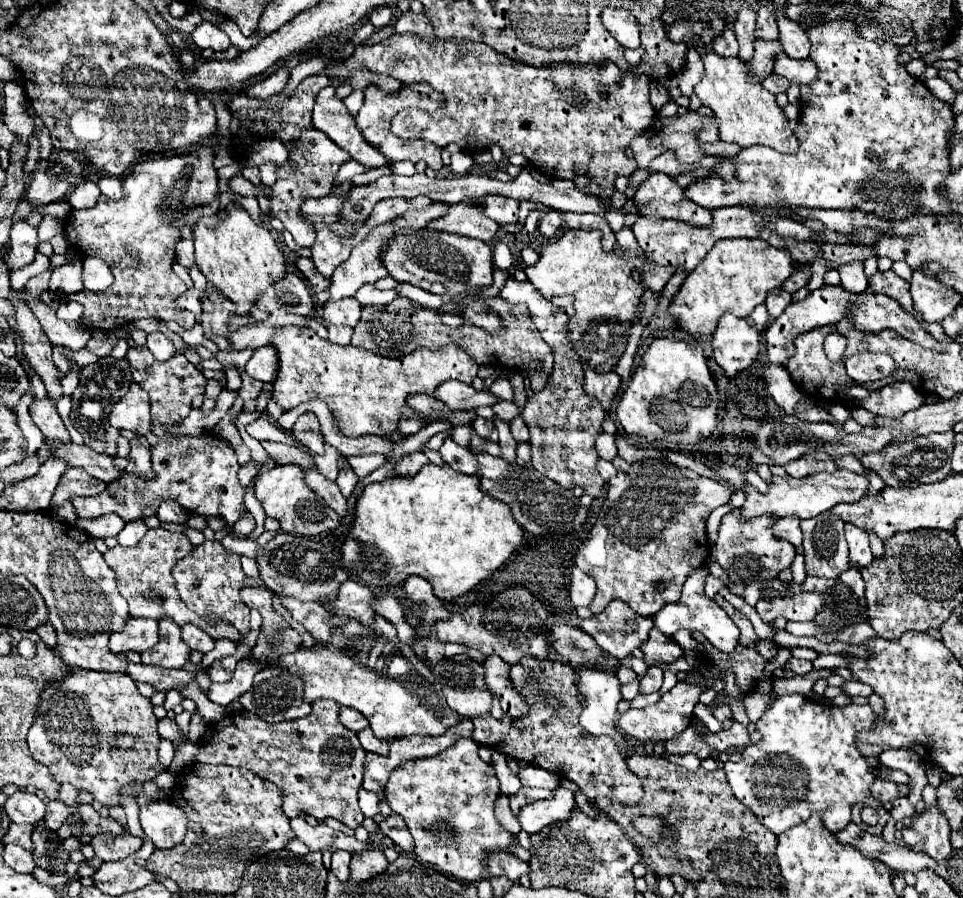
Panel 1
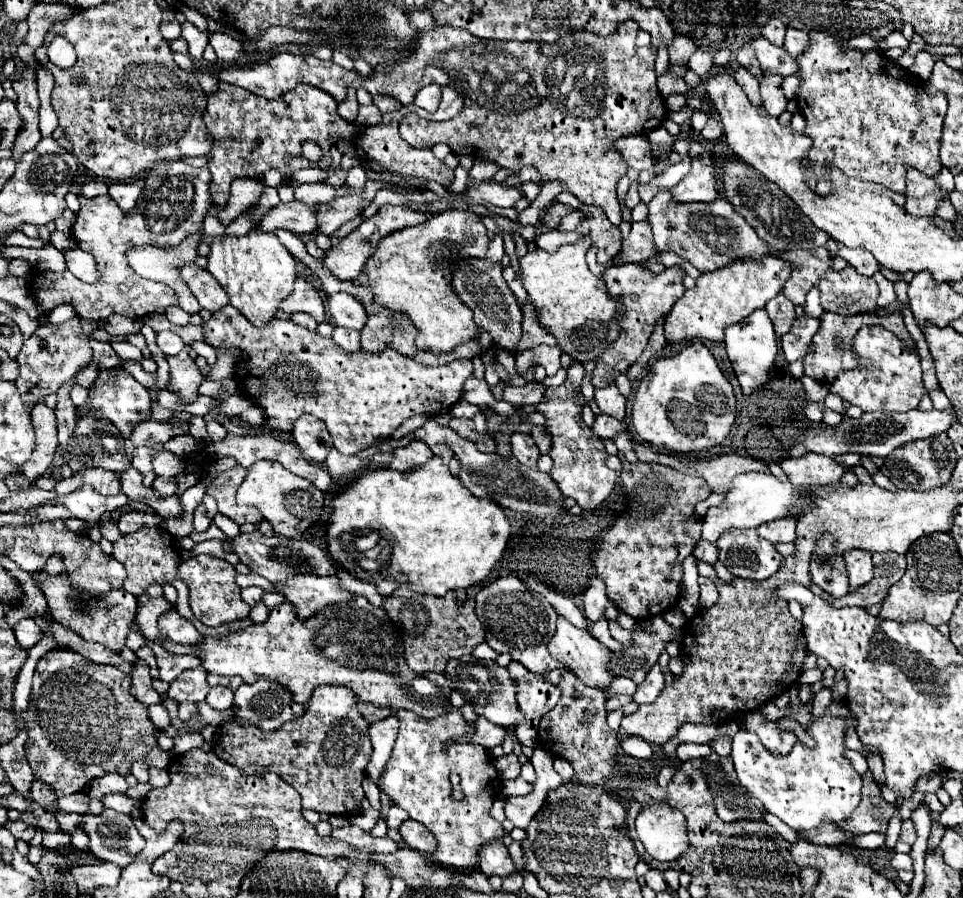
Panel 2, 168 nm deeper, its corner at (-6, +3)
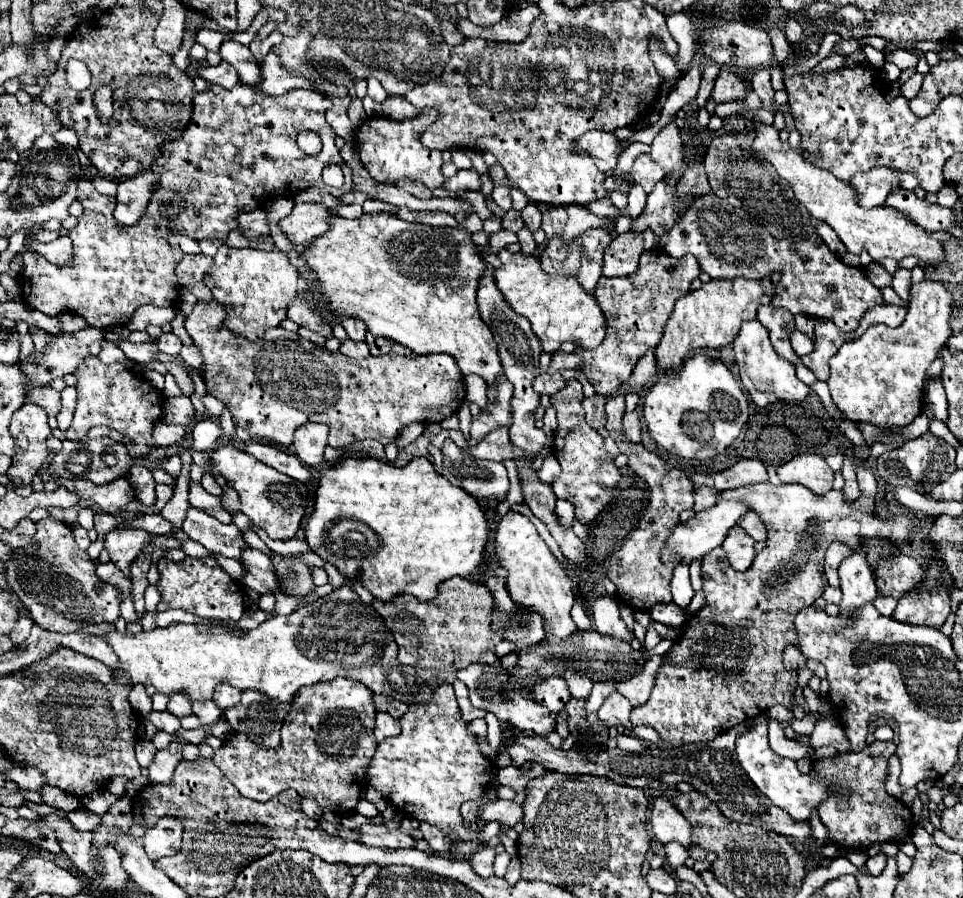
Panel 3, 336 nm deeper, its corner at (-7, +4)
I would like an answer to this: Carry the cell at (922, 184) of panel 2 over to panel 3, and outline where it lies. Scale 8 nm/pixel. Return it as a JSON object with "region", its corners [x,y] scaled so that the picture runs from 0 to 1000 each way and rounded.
{"region":[[[915,185],[915,187],[900,192],[900,194],[888,194],[882,200],[882,205],[890,212],[892,227],[896,232],[917,229],[921,223],[921,216],[925,216],[929,209],[936,207],[936,203],[934,203],[936,194],[938,194],[936,189]]]}

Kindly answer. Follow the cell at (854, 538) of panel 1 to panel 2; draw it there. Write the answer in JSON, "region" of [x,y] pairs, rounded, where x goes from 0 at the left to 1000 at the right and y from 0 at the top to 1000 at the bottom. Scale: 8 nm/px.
{"region":[[[883,614],[883,618],[876,618],[876,627],[881,636],[883,658],[889,658],[906,645],[906,618],[901,614]]]}

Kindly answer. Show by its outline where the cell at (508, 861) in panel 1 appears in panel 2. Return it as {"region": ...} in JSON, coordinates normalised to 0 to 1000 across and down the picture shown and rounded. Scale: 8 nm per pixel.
{"region":[[[511,937],[505,943],[501,943],[498,948],[498,959],[496,959],[496,968],[503,974],[519,974],[525,977],[530,972],[534,972],[534,963],[530,957],[530,950],[525,945],[525,941],[521,937]]]}

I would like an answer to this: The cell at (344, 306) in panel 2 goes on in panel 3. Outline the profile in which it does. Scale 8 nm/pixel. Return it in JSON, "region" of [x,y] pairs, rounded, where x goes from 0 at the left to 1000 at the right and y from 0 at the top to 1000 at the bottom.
{"region":[[[356,354],[356,365],[364,379],[369,379],[369,381],[379,379],[381,363],[377,363],[377,359],[373,359],[373,354]]]}

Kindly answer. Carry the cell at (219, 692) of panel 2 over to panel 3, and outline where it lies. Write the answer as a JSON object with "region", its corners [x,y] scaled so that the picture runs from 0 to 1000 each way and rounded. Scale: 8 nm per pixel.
{"region":[[[217,777],[215,782],[200,782],[200,795],[209,802],[213,811],[217,811],[229,800],[232,791],[227,791],[227,786],[223,786],[223,780]]]}

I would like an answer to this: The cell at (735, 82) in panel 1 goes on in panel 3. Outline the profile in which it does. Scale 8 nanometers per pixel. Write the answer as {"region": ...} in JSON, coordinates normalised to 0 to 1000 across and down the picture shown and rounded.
{"region":[[[788,138],[782,143],[782,147],[784,154],[780,167],[805,185],[809,196],[815,198],[823,209],[826,220],[840,234],[844,243],[861,249],[884,283],[894,283],[896,278],[900,278],[909,292],[915,292],[917,287],[927,287],[934,292],[940,285],[952,285],[956,296],[967,296],[967,294],[973,296],[981,292],[979,272],[967,265],[963,256],[950,252],[950,247],[934,238],[934,234],[929,232],[921,232],[921,229],[913,229],[904,234],[894,232],[888,220],[886,207],[882,207],[880,203],[871,203],[859,189],[853,189],[846,183],[842,183],[832,165],[823,165],[819,163],[819,158],[811,158],[807,143],[803,138]]]}

